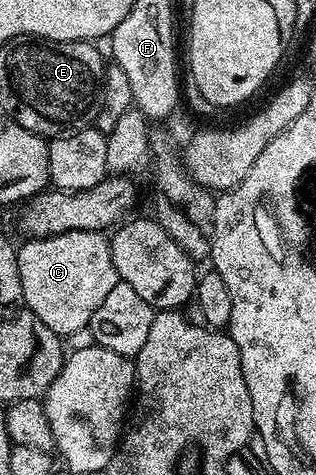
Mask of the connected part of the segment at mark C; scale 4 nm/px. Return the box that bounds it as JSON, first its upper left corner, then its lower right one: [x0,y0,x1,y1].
[17,230,119,336]

